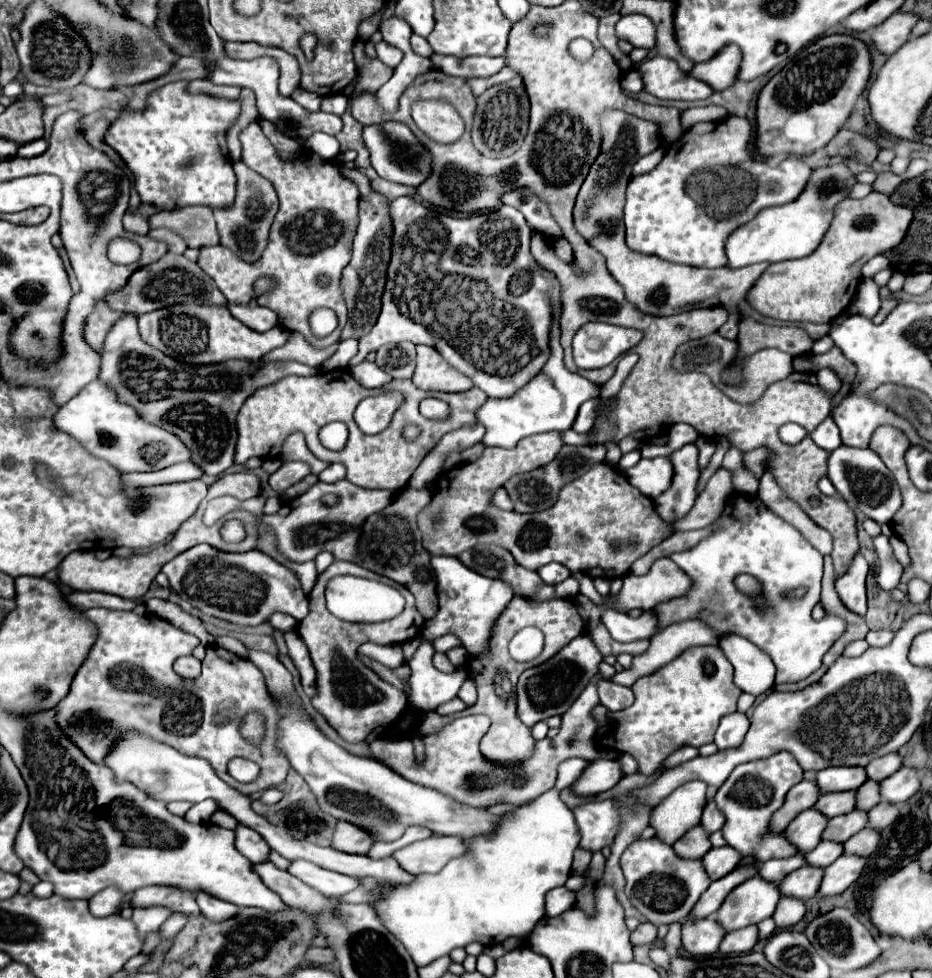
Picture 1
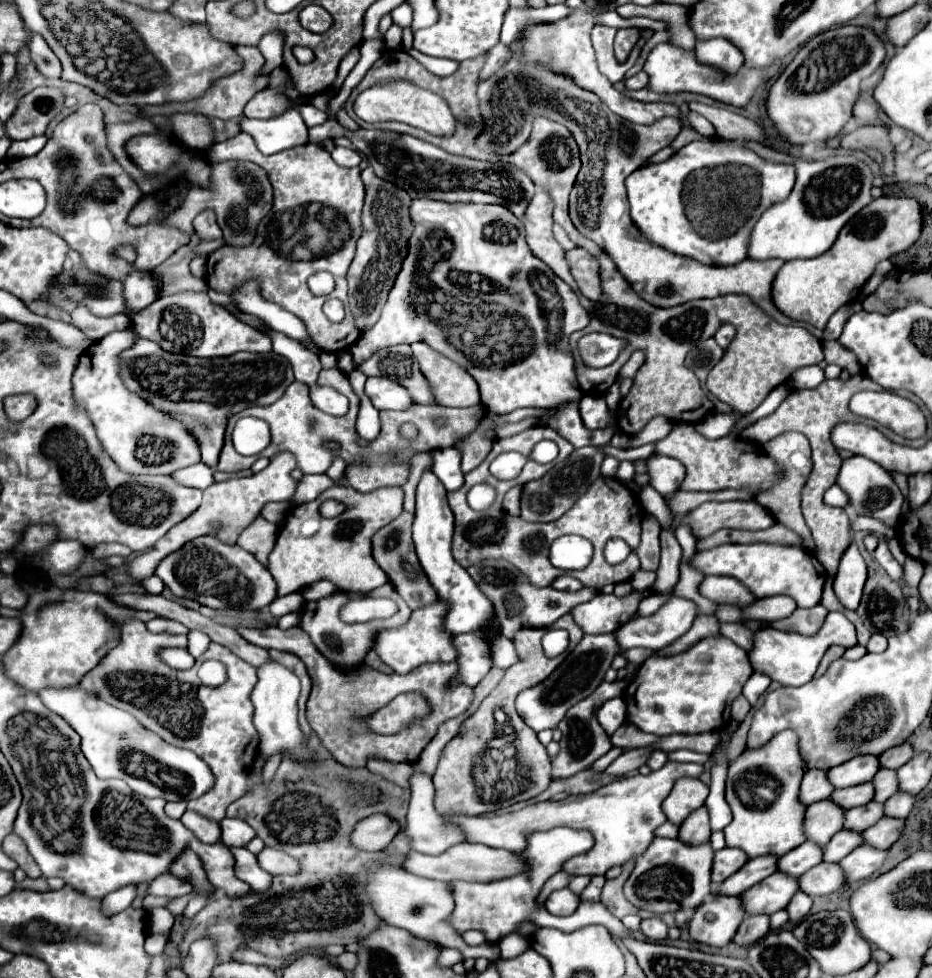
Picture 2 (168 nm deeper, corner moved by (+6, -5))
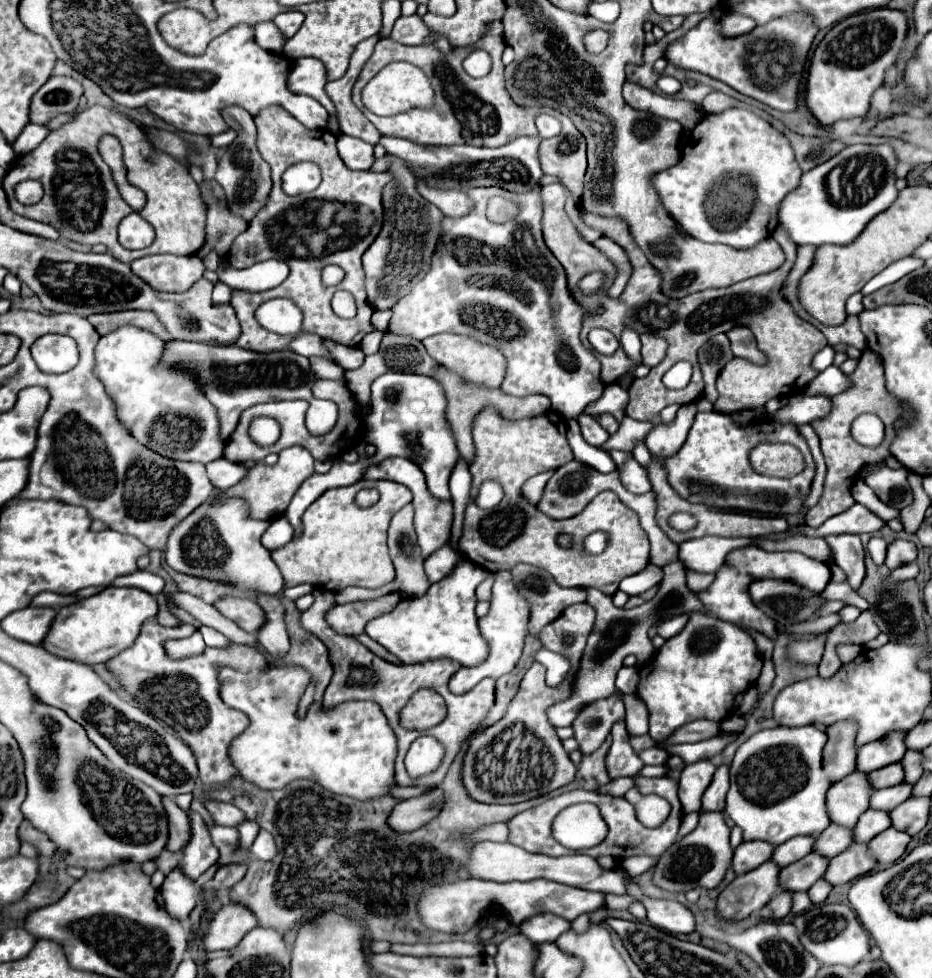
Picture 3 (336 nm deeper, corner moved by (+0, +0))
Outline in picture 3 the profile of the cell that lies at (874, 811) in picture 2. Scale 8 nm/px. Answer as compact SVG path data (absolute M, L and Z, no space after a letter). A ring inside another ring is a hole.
M901 782L901 784L891 786L891 788L875 790L871 796L871 808L891 812L893 808L897 808L901 802L905 802L911 796L911 788L913 788L913 784Z

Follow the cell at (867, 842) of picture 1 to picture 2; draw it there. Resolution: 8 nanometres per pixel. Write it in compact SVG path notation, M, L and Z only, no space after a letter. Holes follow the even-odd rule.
M883 817L879 823L875 823L873 827L865 829L861 837L865 837L863 843L873 845L875 849L889 849L891 843L897 841L901 829L903 829L903 821L901 819Z

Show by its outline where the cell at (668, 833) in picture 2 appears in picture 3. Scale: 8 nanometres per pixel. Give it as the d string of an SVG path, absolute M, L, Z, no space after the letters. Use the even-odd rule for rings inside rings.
M697 812L683 815L683 817L681 818L681 824L678 831L679 836L684 837L685 835L692 832L698 825L699 816L700 815Z

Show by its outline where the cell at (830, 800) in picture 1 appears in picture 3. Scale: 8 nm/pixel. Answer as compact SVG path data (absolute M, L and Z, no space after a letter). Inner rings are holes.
M897 762L897 764L889 764L889 766L883 766L875 772L869 774L869 780L871 784L879 790L879 788L887 788L891 784L899 784L903 782L903 764Z

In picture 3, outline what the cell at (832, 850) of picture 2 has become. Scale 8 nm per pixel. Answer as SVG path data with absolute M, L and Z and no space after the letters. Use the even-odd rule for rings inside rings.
M867 810L857 826L853 828L853 834L855 834L855 842L869 842L873 840L879 832L887 830L891 826L891 820L889 820L889 812L883 812L883 810Z

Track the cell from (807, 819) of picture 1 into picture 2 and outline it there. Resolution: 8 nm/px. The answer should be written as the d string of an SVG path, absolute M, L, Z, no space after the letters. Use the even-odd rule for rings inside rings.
M819 801L807 807L805 819L803 819L803 831L807 841L813 841L815 845L825 845L837 831L841 831L843 825L843 809L837 805L829 805L831 801Z

